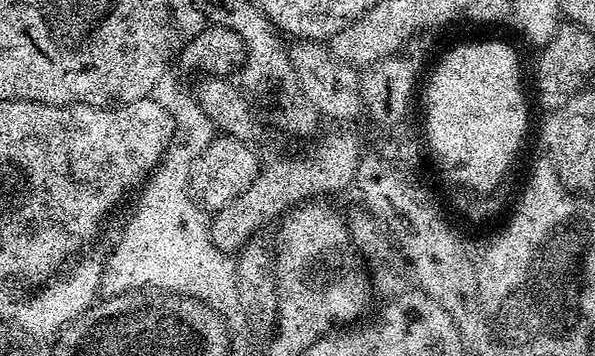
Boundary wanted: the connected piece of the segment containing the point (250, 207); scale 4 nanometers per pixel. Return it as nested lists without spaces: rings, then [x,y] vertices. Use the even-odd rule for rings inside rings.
[[[344,127],[341,133],[332,133],[320,146],[317,147],[316,153],[312,153],[309,157],[304,157],[301,161],[296,158],[284,157],[281,161],[272,161],[261,168],[260,173],[254,179],[254,183],[250,183],[247,191],[242,191],[242,195],[238,195],[238,199],[233,199],[231,203],[226,203],[226,207],[222,207],[222,211],[211,214],[210,217],[210,239],[214,243],[214,247],[218,247],[218,251],[229,255],[239,255],[244,246],[257,236],[259,229],[264,229],[268,224],[279,222],[285,213],[296,209],[300,205],[307,205],[315,202],[317,199],[324,199],[330,193],[344,193],[349,188],[355,186],[356,176],[358,175],[358,167],[360,161],[366,156],[366,149],[360,146],[360,137],[356,133],[351,133],[351,128]]]

